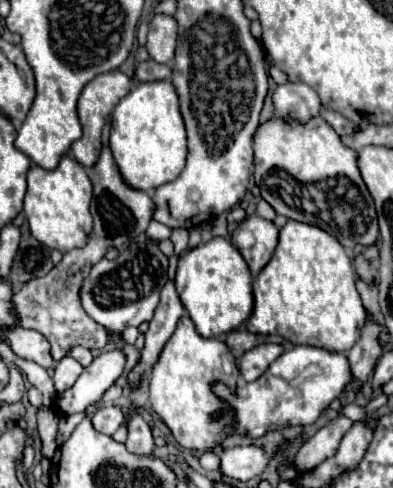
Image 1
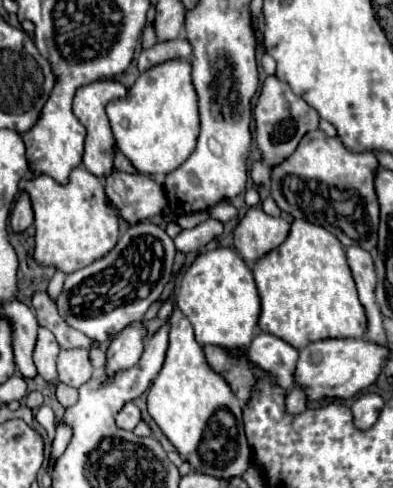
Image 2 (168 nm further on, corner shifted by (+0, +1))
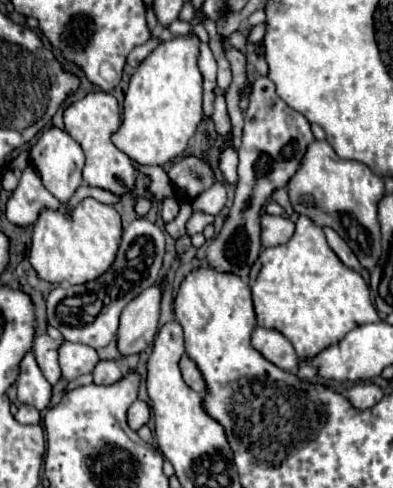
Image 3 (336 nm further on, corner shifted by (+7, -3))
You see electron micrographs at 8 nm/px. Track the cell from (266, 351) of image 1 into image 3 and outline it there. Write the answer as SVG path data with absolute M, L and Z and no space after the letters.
M255 327L251 335L251 345L273 365L281 367L283 371L297 373L297 353L279 331Z

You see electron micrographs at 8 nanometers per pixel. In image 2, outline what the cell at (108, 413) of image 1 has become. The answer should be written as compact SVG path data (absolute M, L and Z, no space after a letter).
M126 403L124 405L124 409L120 411L120 415L116 417L116 425L120 427L120 429L128 429L128 431L132 431L138 423L140 423L140 409L134 405L134 403Z

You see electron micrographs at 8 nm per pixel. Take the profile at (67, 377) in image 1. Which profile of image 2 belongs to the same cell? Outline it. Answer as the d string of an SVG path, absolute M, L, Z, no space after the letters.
M62 349L58 355L58 379L70 387L84 385L90 377L88 349Z

